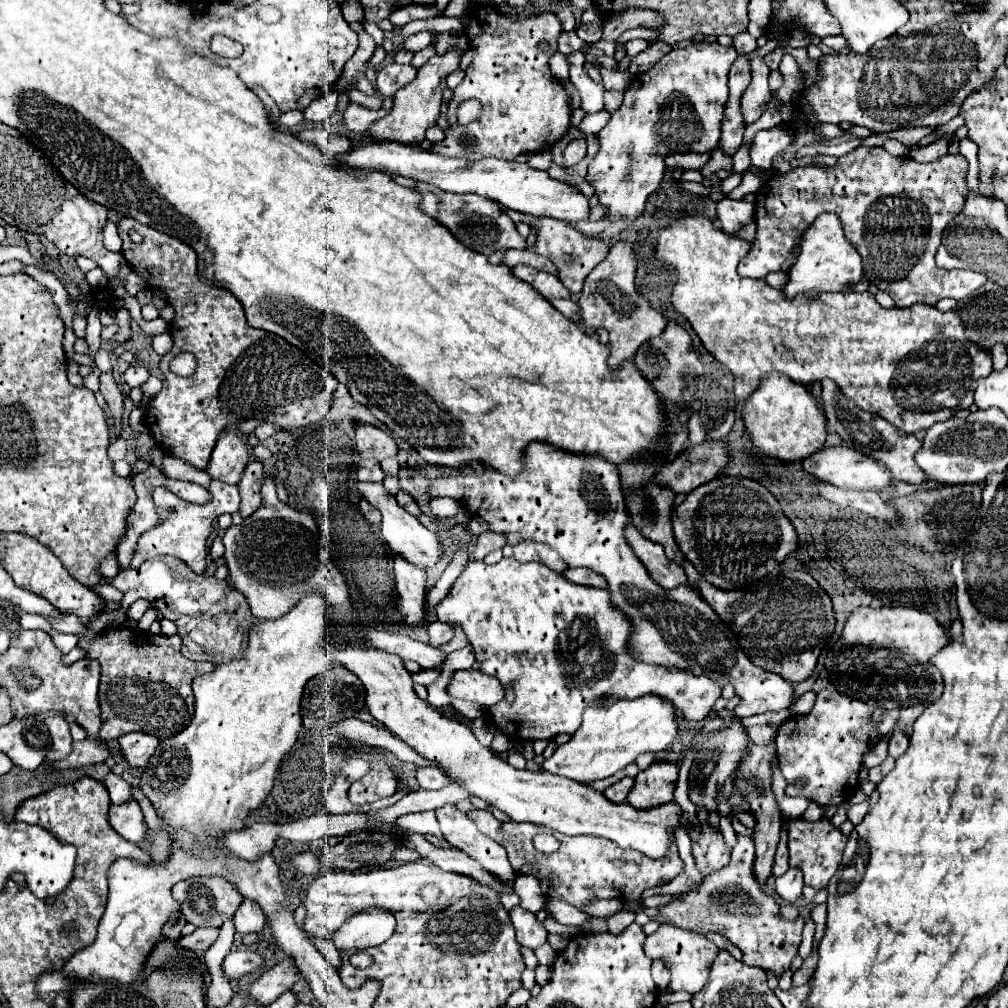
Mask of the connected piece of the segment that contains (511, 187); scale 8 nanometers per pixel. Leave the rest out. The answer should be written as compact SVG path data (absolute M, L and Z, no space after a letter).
M374 142L374 144L354 144L354 148L346 154L340 156L342 164L348 166L352 172L354 170L382 170L382 172L392 172L392 174L400 174L406 178L414 178L426 184L434 184L440 190L446 192L454 192L454 194L478 194L484 198L490 198L502 206L506 206L508 210L516 210L522 214L532 214L532 216L548 216L548 218L556 218L556 220L586 220L588 218L588 198L574 190L570 184L564 184L560 180L550 178L546 172L534 170L530 168L524 160L498 160L498 158L482 158L476 162L468 162L462 158L446 158L440 156L436 152L426 152L420 146L410 146L410 144L402 144L402 142Z

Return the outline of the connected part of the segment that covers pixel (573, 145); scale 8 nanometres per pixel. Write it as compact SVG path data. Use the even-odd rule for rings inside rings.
M574 140L564 150L564 164L574 166L586 156L586 140Z

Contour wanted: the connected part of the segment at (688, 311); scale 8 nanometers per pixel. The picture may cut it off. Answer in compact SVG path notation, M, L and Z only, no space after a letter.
M694 214L680 216L664 228L654 244L656 260L674 266L678 276L670 296L674 310L690 322L704 348L734 374L738 400L746 400L758 388L760 376L774 370L806 386L830 378L860 410L878 414L908 434L928 430L932 424L952 418L958 408L970 408L974 404L976 380L992 372L992 358L964 336L958 314L938 312L926 304L886 310L870 292L820 294L818 298L798 294L790 300L782 290L768 286L764 280L758 282L738 276L736 266L748 254L750 246L750 242L714 228L708 218Z

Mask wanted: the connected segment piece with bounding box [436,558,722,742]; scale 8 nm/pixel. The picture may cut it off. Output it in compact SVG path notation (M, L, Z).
M502 558L494 566L480 560L468 562L446 598L436 604L436 616L440 622L462 624L484 674L496 676L502 684L514 684L516 697L512 704L503 699L488 709L495 726L504 730L512 740L536 742L552 740L560 732L574 734L582 722L584 708L604 696L610 700L630 700L644 696L646 692L658 694L668 698L686 720L694 722L704 720L714 702L722 696L722 688L710 678L696 678L694 674L688 674L688 670L668 670L666 666L650 666L636 660L628 648L632 620L610 604L608 590L572 584L562 574L538 562L522 564L514 558Z

